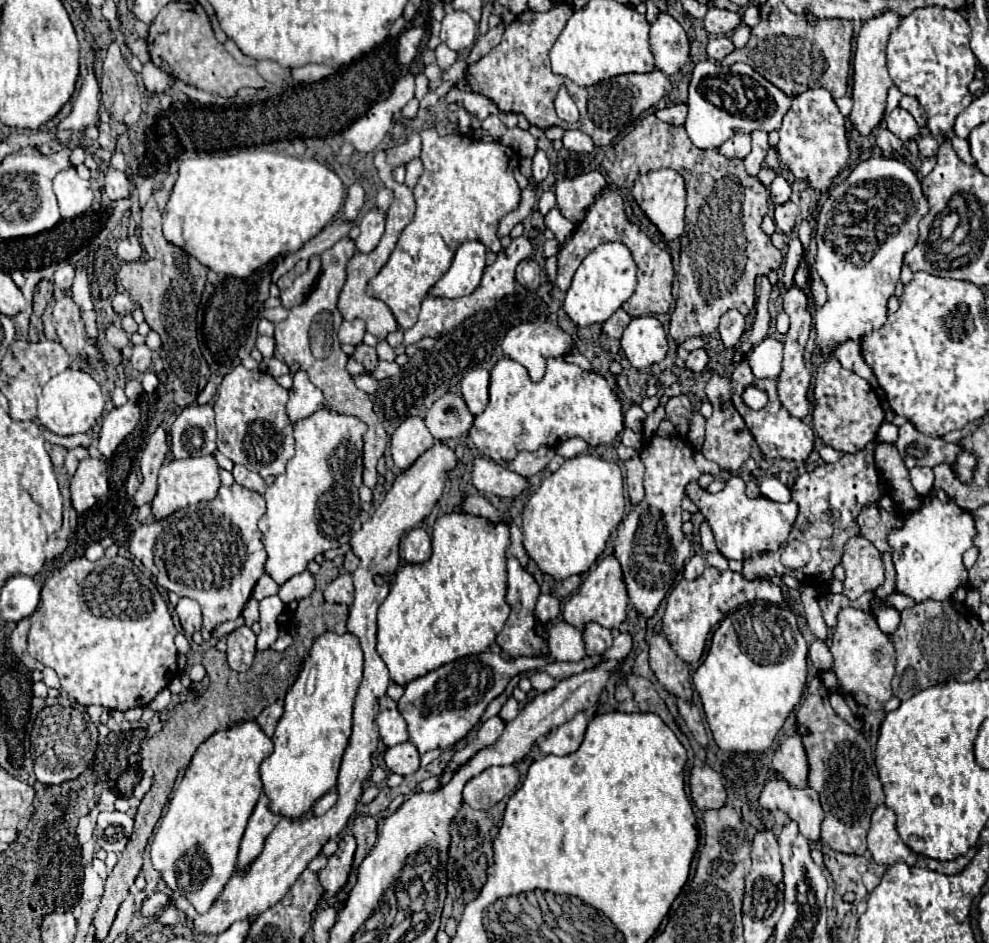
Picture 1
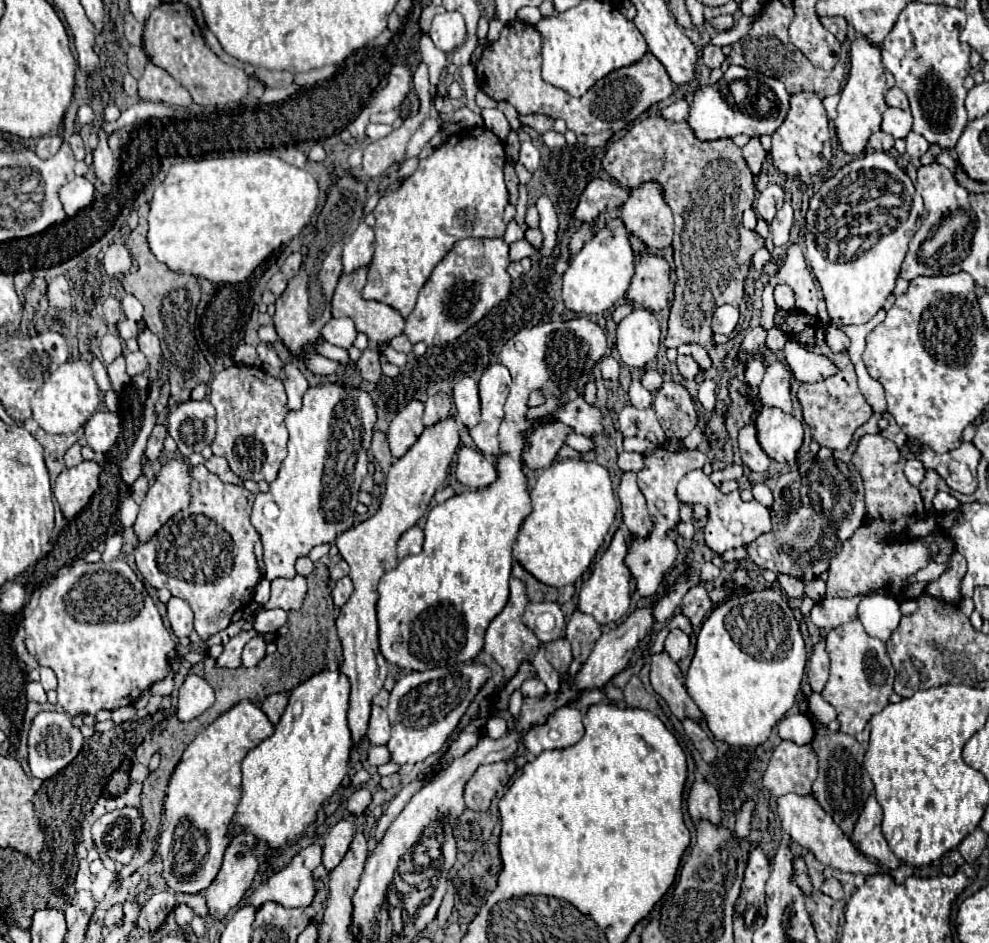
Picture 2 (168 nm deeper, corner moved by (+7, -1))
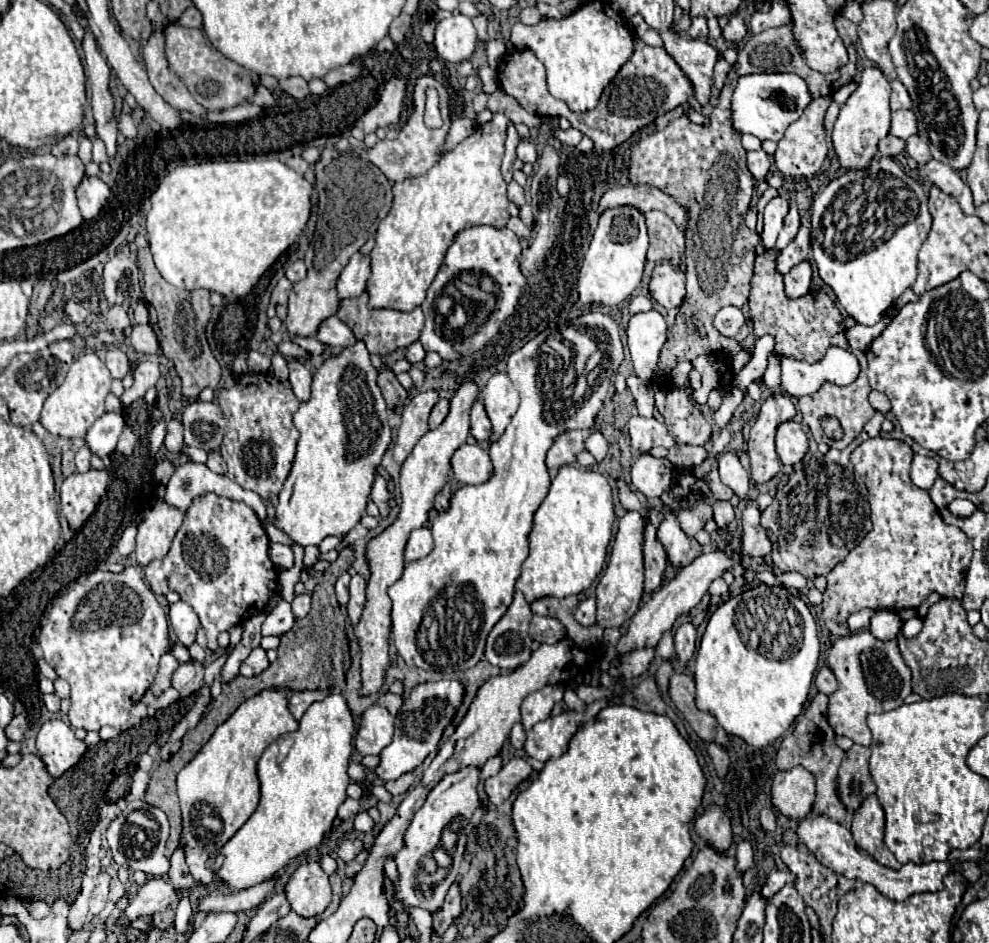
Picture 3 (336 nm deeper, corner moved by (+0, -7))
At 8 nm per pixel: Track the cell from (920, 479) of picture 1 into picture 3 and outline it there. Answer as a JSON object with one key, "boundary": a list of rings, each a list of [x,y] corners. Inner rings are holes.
{"boundary":[[[914,455],[910,477],[912,477],[912,481],[914,481],[916,487],[920,487],[920,489],[930,489],[932,483],[934,483],[934,479],[938,477],[936,469],[938,469],[938,463],[936,463],[932,457]]]}

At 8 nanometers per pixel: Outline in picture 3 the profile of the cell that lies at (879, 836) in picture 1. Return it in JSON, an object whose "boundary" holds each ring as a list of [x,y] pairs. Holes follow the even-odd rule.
{"boundary":[[[870,795],[862,803],[862,809],[854,813],[854,821],[852,821],[854,841],[860,849],[868,851],[884,867],[900,869],[900,863],[884,845],[884,823],[886,823],[886,817],[884,817],[882,805],[878,803],[876,795]]]}

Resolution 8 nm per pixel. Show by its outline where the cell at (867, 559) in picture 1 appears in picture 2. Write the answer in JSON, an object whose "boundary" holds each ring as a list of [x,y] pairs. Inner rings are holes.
{"boundary":[[[863,435],[857,443],[857,449],[851,457],[853,465],[863,477],[865,485],[865,507],[867,507],[867,517],[863,525],[853,533],[851,539],[843,543],[841,553],[837,553],[831,559],[829,565],[829,577],[827,577],[827,593],[825,597],[855,597],[855,595],[869,595],[869,593],[881,593],[887,597],[901,597],[903,593],[903,583],[909,575],[915,571],[923,569],[929,559],[937,563],[945,563],[947,569],[945,573],[929,583],[929,595],[943,599],[947,603],[957,603],[961,599],[961,579],[967,571],[967,561],[963,559],[961,553],[953,551],[951,555],[939,553],[933,555],[927,545],[919,543],[915,537],[905,537],[909,541],[897,541],[893,529],[903,529],[911,525],[911,521],[925,519],[925,507],[923,499],[917,487],[913,487],[905,475],[905,459],[897,445],[883,435]]]}

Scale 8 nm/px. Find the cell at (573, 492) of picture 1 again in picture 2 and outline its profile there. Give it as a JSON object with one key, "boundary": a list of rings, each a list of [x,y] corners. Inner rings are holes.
{"boundary":[[[583,459],[555,461],[553,465],[543,469],[535,487],[531,489],[531,505],[533,505],[533,513],[523,521],[517,543],[513,545],[515,561],[525,571],[529,571],[537,581],[541,581],[549,587],[573,585],[589,569],[591,561],[595,559],[597,549],[601,547],[601,543],[615,519],[617,501],[613,495],[609,471],[595,461],[583,461]]]}

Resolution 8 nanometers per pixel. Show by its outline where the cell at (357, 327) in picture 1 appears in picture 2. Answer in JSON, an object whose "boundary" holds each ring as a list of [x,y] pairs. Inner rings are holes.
{"boundary":[[[331,319],[323,329],[321,329],[321,337],[337,347],[349,349],[355,341],[355,323],[351,319]]]}

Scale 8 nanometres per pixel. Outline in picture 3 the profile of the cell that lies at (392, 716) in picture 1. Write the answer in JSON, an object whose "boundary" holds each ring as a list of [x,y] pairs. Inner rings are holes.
{"boundary":[[[372,705],[362,713],[362,725],[356,733],[354,745],[362,755],[380,755],[390,745],[394,733],[394,717],[380,705]]]}

